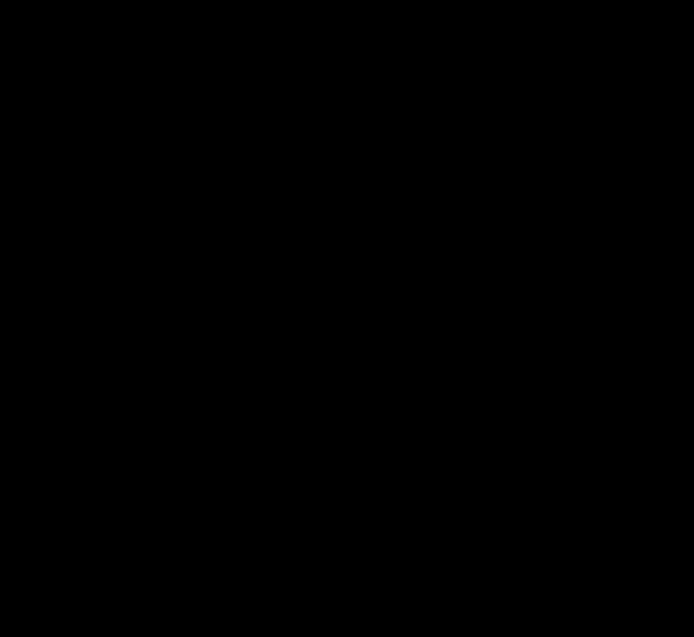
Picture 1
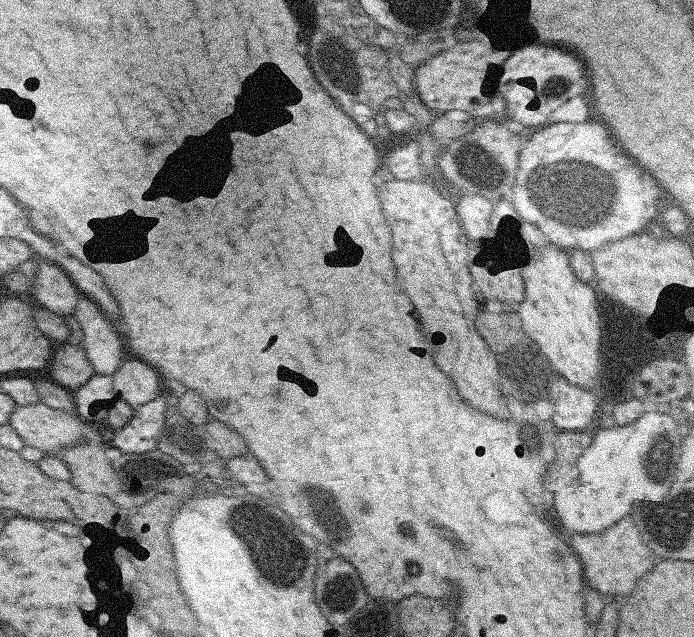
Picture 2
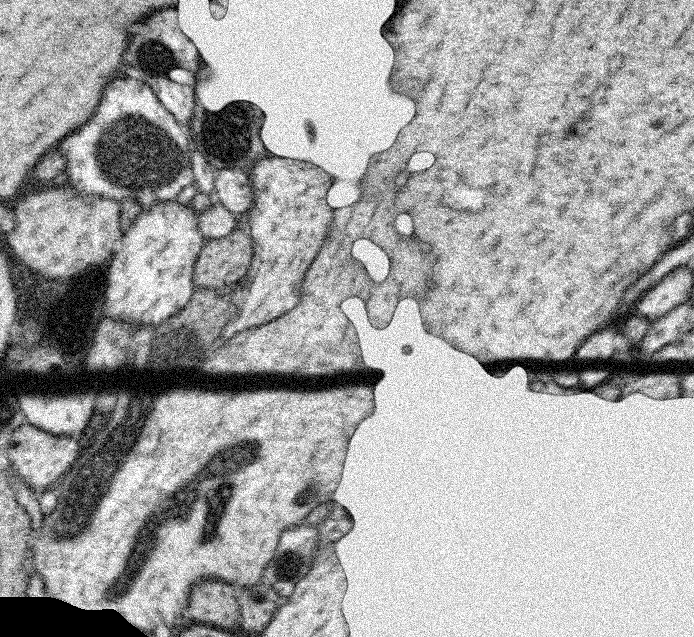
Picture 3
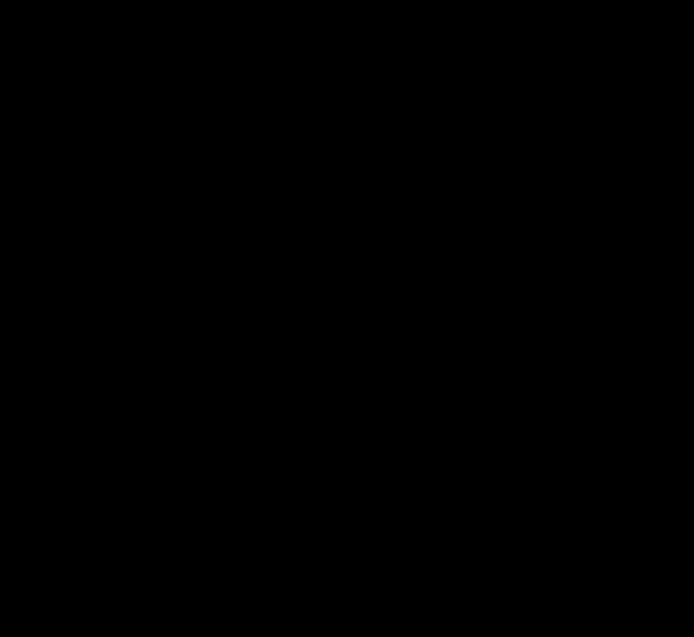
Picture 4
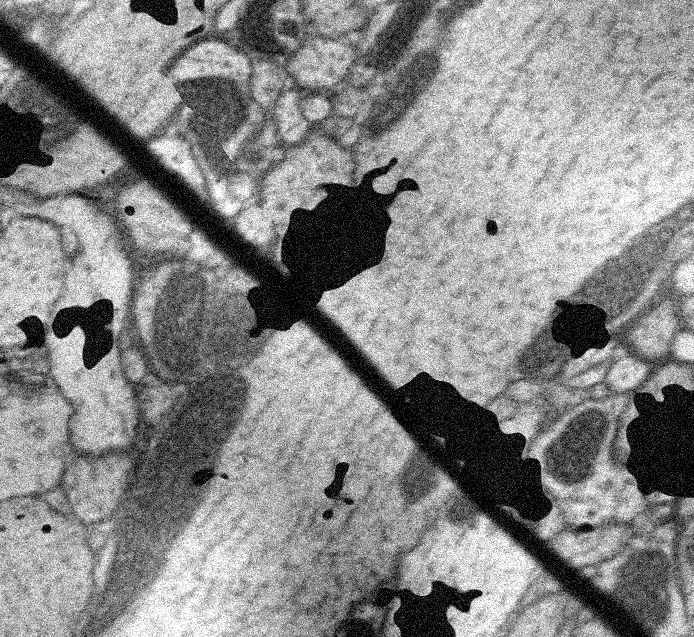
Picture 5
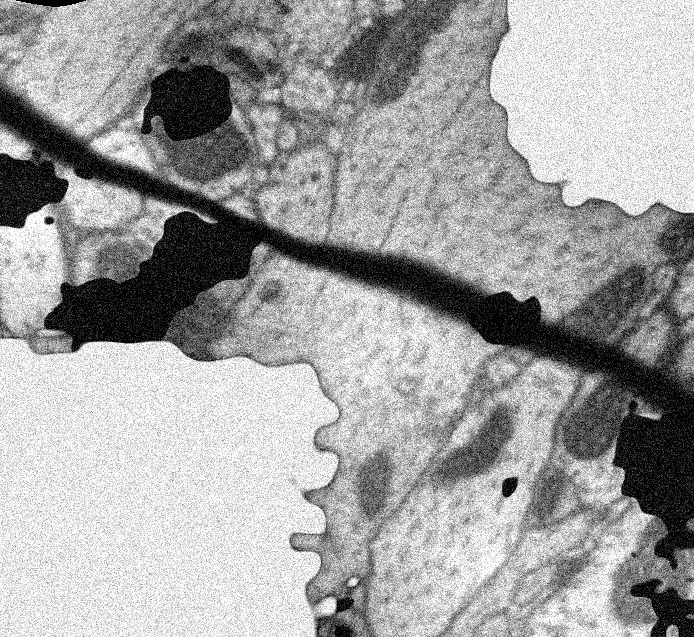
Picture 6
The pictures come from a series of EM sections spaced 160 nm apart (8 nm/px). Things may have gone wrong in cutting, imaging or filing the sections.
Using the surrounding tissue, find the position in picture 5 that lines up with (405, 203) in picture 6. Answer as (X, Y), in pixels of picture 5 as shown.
(448, 169)

